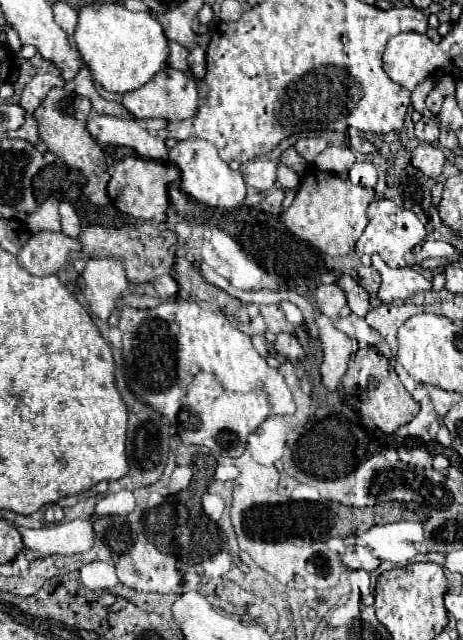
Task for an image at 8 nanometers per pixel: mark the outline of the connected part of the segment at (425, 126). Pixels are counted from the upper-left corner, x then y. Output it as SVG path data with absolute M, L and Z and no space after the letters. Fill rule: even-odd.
M421 118L417 124L415 124L415 136L419 142L435 142L439 138L439 130L437 130L437 124L431 120L431 118Z

